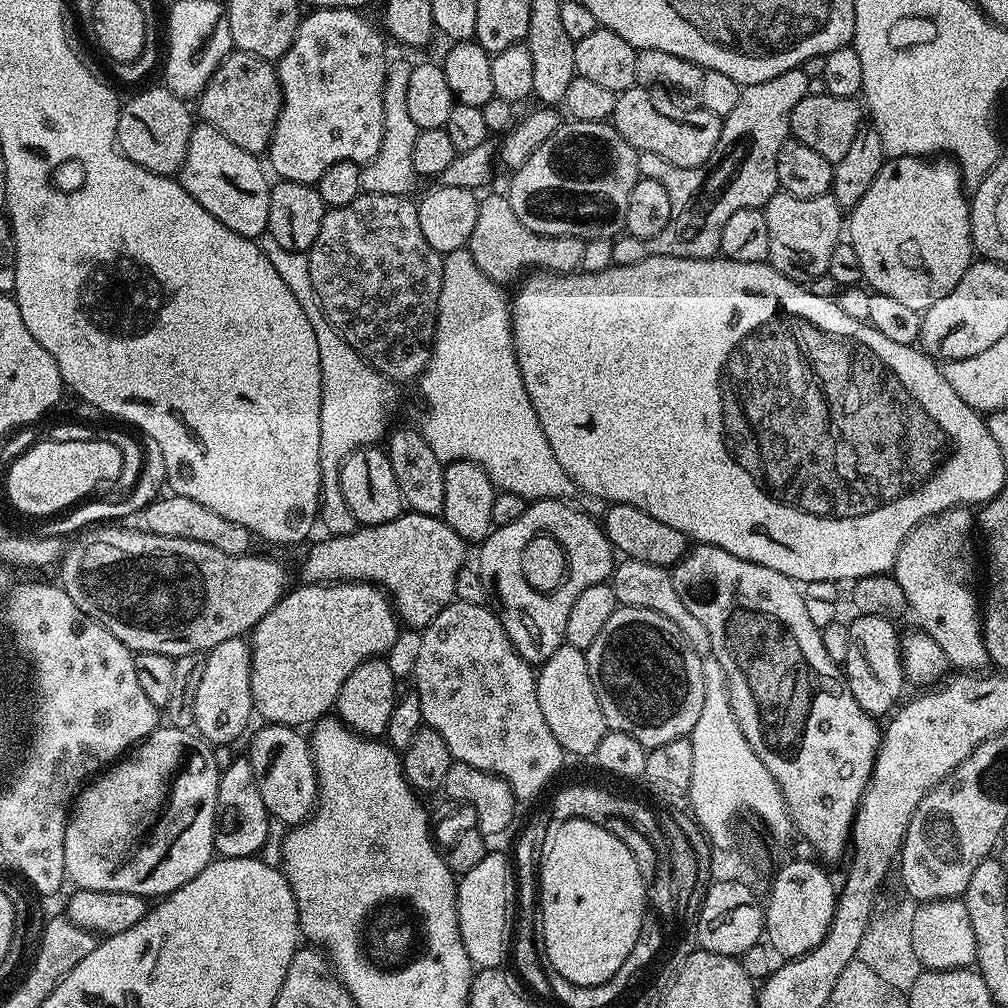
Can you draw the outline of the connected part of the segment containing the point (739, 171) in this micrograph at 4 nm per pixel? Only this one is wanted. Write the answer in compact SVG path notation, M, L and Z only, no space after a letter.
M801 67L791 68L766 82L741 87L738 106L723 117L720 141L716 149L702 162L702 166L683 168L658 158L658 154L642 152L638 155L641 177L662 182L670 194L670 222L666 230L649 240L616 238L613 264L633 264L655 256L669 256L683 260L711 260L720 251L722 226L734 210L763 209L780 188L778 182L778 150L789 139L790 114L804 96L809 95L808 77Z

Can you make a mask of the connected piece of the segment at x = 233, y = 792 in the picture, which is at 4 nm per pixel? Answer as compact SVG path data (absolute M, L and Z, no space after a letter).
M236 758L231 766L221 771L216 795L216 843L215 851L229 860L252 858L268 841L270 817L258 794L252 768L247 759Z

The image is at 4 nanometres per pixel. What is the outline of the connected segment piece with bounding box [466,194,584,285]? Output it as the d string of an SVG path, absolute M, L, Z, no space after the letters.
M507 195L483 197L478 206L478 219L474 222L474 234L466 245L478 270L494 283L503 285L504 280L521 279L529 270L549 274L571 274L580 268L583 240L573 236L543 236L518 222L518 214L510 206Z

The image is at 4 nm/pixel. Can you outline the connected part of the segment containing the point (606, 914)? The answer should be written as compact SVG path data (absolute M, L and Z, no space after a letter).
M573 818L570 820L559 821L555 825L557 828L548 836L548 841L543 841L542 855L538 860L538 905L540 904L540 918L538 917L539 927L544 927L544 942L542 938L542 952L550 965L551 971L576 983L578 986L594 987L596 984L605 984L609 978L626 962L626 954L634 950L634 942L638 942L638 930L642 926L646 915L646 879L645 873L634 862L634 854L630 854L627 846L618 839L610 830L598 826L589 820Z

